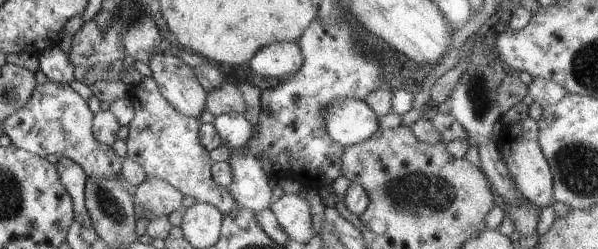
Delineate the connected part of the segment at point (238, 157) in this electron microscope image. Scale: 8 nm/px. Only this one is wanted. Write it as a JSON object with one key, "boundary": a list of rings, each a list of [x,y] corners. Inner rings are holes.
{"boundary":[[[245,148],[231,151],[227,161],[233,172],[233,183],[228,189],[234,200],[255,213],[268,209],[274,202],[272,189],[275,181],[259,162]]]}

